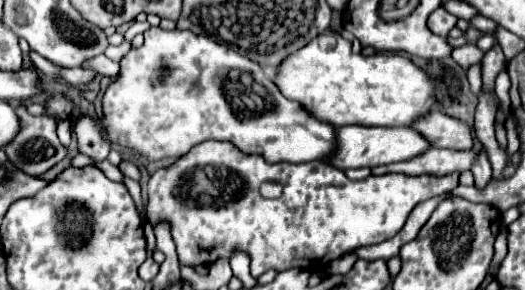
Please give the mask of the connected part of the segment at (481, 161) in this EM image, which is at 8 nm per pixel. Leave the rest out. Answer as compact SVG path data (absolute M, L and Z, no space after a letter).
M480 149L478 153L478 161L474 161L474 169L472 169L474 177L476 177L476 185L478 187L484 187L490 177L492 177L492 171L490 171L490 161L486 157L486 149Z

